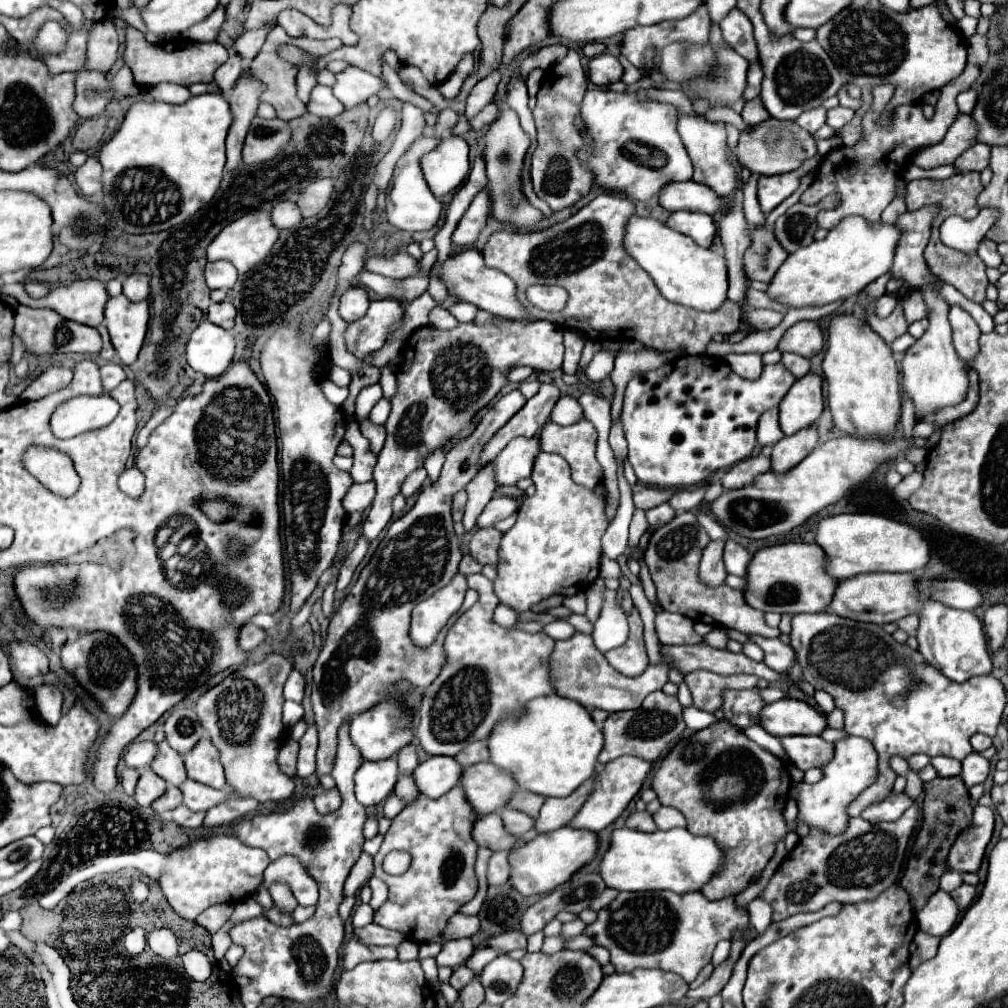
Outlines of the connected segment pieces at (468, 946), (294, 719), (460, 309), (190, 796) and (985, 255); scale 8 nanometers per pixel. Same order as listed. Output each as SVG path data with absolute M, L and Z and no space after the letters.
M459 938L459 940L451 940L447 942L441 952L437 954L437 966L449 966L455 968L459 964L465 964L467 958L473 954L473 944L471 938Z
M285 700L283 704L283 724L289 728L293 724L297 724L303 718L303 706L293 702L293 700Z
M459 302L459 304L455 304L453 308L449 309L449 312L455 318L457 319L458 322L473 322L475 320L475 314L479 312L475 306L471 306L469 302Z
M185 780L179 790L183 792L183 804L193 812L207 812L211 806L219 806L223 796L227 796L225 790L215 790L193 780Z
M984 238L979 244L979 256L983 258L987 267L998 268L1002 263L997 244L987 238Z

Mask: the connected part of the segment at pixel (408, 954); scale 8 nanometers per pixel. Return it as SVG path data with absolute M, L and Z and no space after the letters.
M410 940L402 942L398 947L397 959L400 961L406 961L416 959L418 956L419 946Z

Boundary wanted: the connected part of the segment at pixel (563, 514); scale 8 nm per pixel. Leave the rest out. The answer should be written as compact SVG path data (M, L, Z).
M541 452L537 456L535 468L533 468L533 484L537 488L535 496L525 498L517 512L517 522L511 530L507 530L499 544L499 564L497 564L497 578L493 580L495 596L515 608L515 610L529 610L533 604L553 596L553 594L565 594L569 588L569 596L585 592L599 576L601 568L601 536L605 534L609 522L603 518L603 506L605 498L597 496L593 490L587 490L585 486L579 486L571 478L571 468L559 454L547 454Z

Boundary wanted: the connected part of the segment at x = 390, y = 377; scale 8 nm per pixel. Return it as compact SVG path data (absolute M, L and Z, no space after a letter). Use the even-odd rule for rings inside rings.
M389 366L381 368L381 382L379 384L383 386L383 396L385 398L391 398L395 394L395 374L391 372Z

